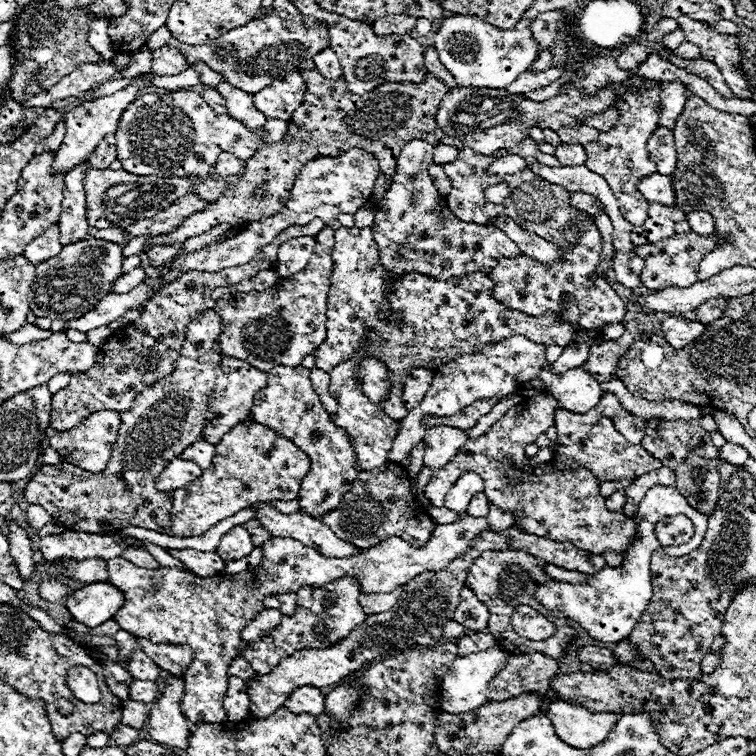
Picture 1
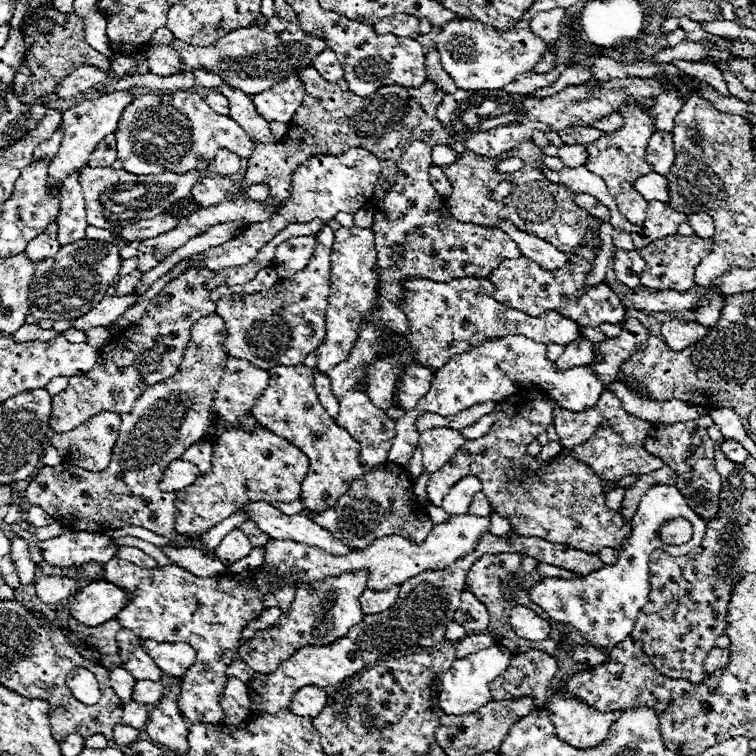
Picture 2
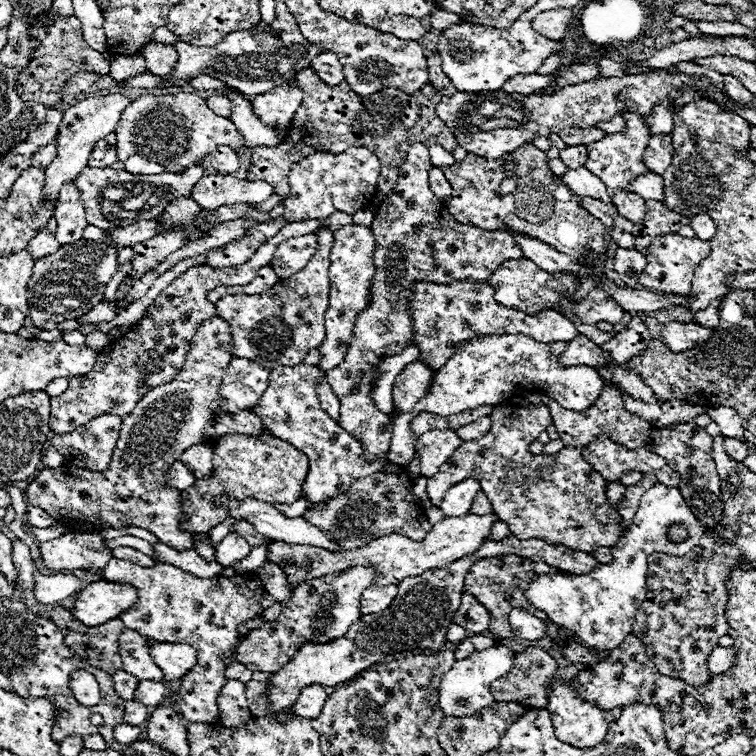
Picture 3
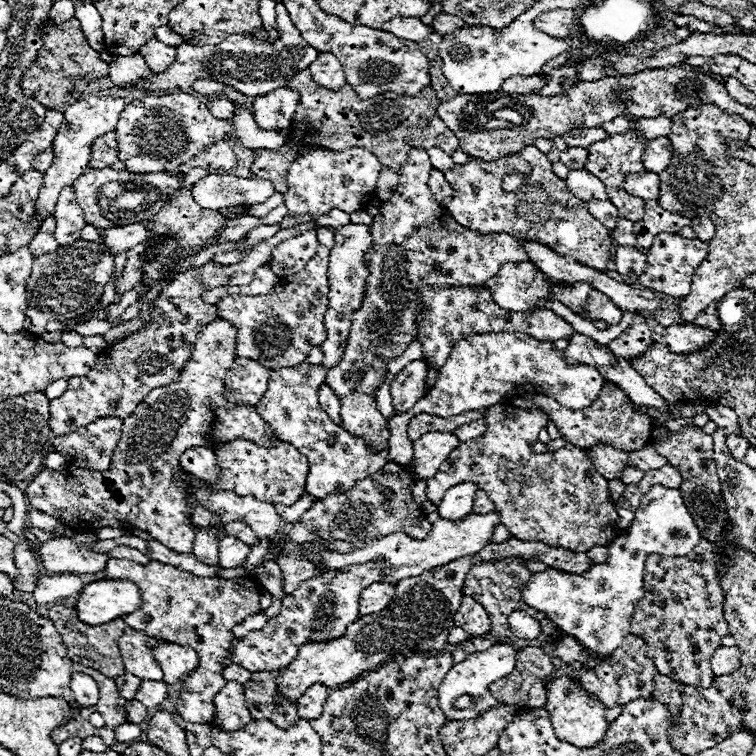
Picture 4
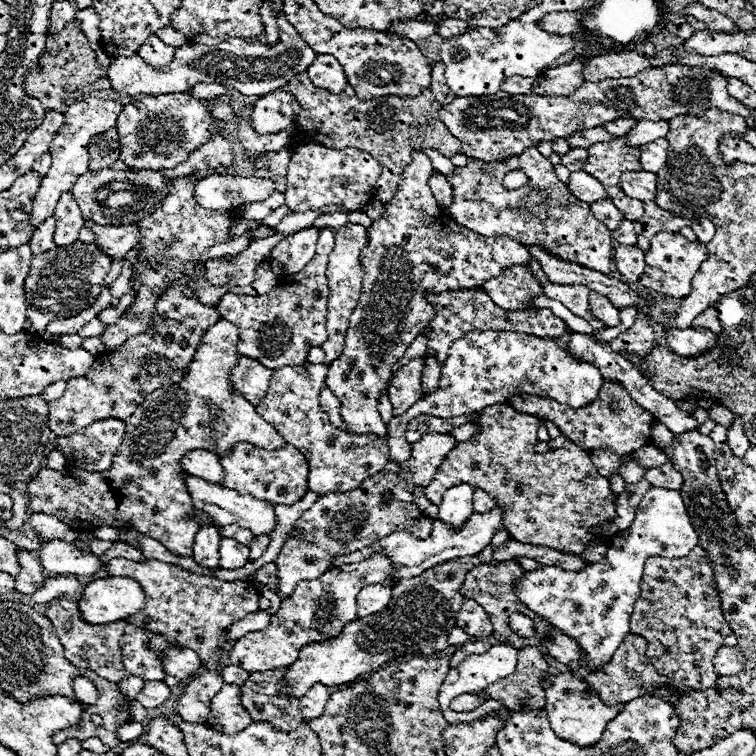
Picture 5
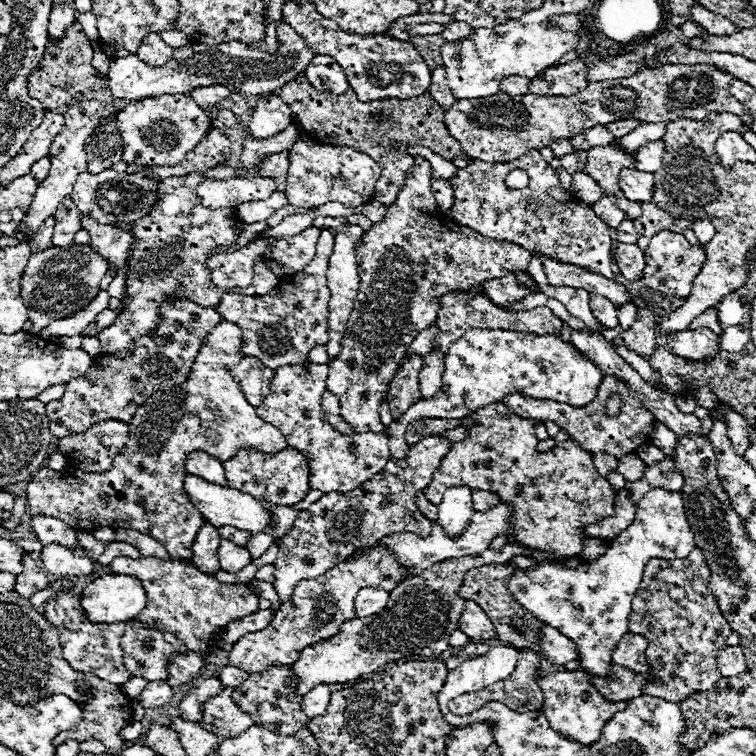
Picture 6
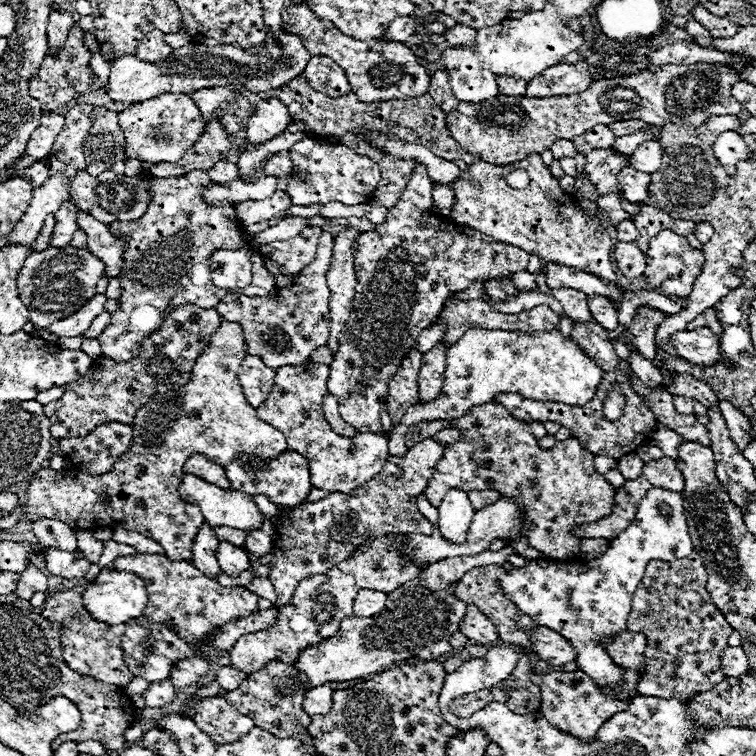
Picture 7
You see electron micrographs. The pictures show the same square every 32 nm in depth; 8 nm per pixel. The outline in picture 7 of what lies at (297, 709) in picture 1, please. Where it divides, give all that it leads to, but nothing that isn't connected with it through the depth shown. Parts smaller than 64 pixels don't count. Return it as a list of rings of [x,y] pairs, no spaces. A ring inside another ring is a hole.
[[[322,684],[322,686],[316,686],[306,692],[302,710],[308,716],[326,714],[326,712],[330,712],[330,704],[332,704],[332,688],[330,688],[330,684]]]

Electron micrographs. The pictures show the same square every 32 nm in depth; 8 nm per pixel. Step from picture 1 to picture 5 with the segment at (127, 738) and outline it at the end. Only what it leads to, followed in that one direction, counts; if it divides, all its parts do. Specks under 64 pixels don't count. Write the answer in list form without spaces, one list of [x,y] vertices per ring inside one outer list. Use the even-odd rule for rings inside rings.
[[[130,722],[130,724],[124,724],[122,728],[118,728],[118,738],[120,738],[122,742],[134,742],[142,732],[144,732],[142,724]]]

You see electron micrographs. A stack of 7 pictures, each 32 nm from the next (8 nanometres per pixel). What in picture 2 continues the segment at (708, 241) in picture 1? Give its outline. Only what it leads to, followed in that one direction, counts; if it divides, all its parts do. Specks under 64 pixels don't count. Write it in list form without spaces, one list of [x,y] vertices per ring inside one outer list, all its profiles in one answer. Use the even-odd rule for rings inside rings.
[[[674,234],[674,236],[662,238],[662,240],[656,240],[654,244],[648,244],[646,248],[640,248],[638,254],[646,260],[646,268],[640,274],[642,286],[657,291],[666,289],[685,291],[690,289],[694,285],[694,268],[712,250],[712,244],[714,244],[712,238],[700,238],[696,234],[694,236]],[[652,248],[668,248],[668,250],[652,250]]]

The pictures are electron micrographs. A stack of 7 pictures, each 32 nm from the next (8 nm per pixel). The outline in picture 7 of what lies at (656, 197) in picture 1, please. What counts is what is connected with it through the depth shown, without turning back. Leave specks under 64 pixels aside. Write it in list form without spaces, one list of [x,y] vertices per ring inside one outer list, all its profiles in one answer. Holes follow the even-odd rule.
[[[632,166],[622,168],[618,172],[618,180],[620,180],[620,188],[626,196],[626,200],[630,202],[640,202],[644,198],[648,198],[648,186],[652,176],[646,172],[638,172]]]

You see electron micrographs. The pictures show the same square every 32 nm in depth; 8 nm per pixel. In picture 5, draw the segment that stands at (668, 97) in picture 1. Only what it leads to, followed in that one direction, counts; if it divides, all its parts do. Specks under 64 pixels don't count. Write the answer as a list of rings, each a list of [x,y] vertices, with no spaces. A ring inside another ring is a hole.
[[[638,120],[638,124],[634,126],[632,134],[630,134],[630,142],[636,146],[636,144],[646,144],[650,140],[656,140],[656,138],[664,138],[664,134],[670,130],[670,122],[666,120],[658,120],[658,122],[652,122],[652,120]]]

